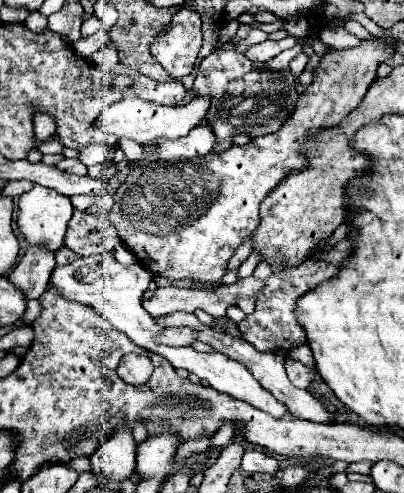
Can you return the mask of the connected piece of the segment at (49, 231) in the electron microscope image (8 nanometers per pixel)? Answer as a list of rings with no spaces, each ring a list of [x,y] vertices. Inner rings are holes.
[[[33,184],[33,188],[19,198],[19,230],[27,238],[29,244],[45,244],[49,250],[59,250],[63,246],[63,236],[67,230],[67,222],[73,216],[73,206],[67,196],[59,194],[53,188],[45,188],[41,184]]]

